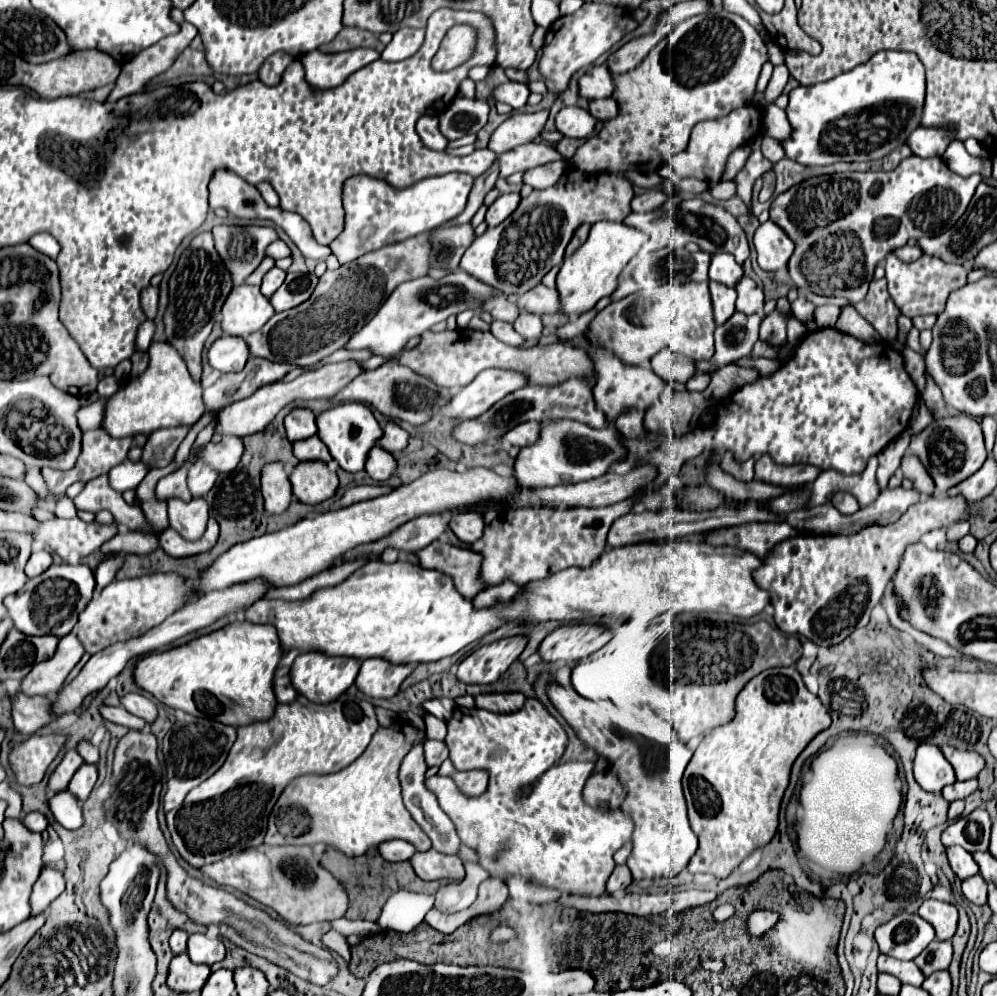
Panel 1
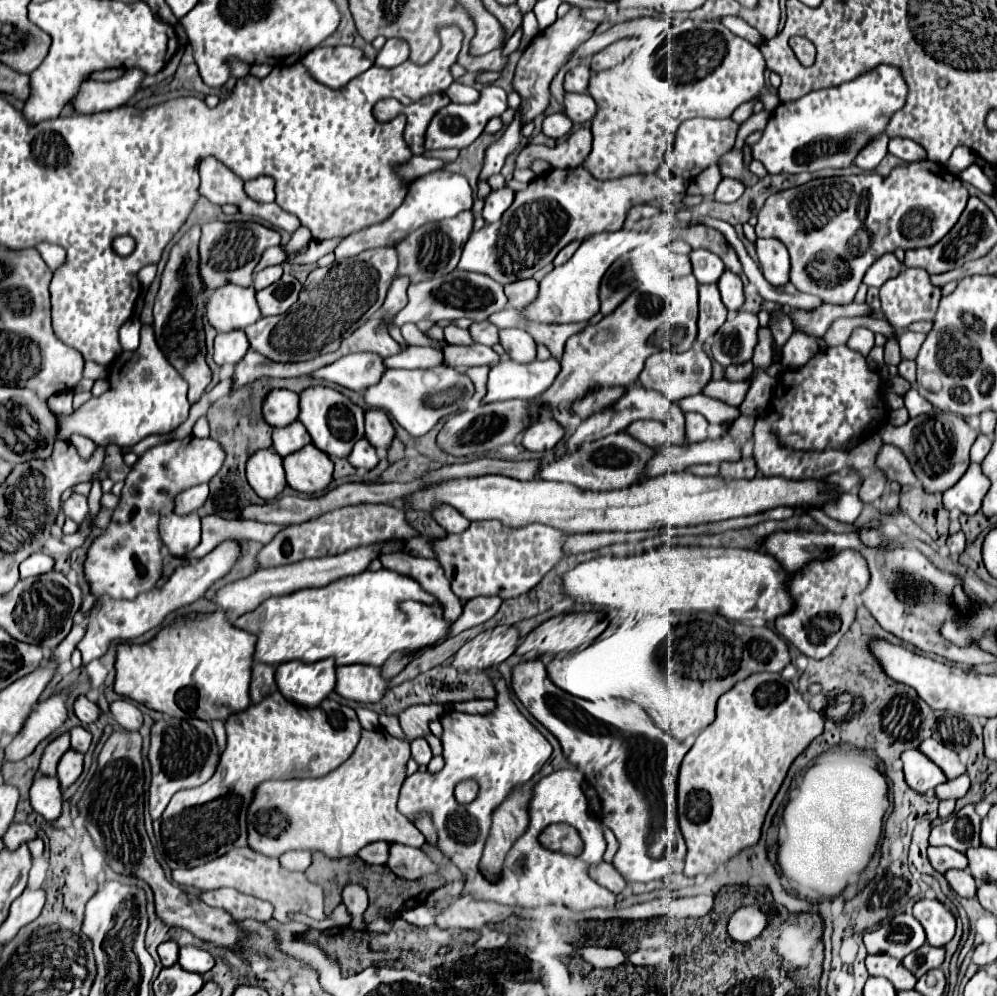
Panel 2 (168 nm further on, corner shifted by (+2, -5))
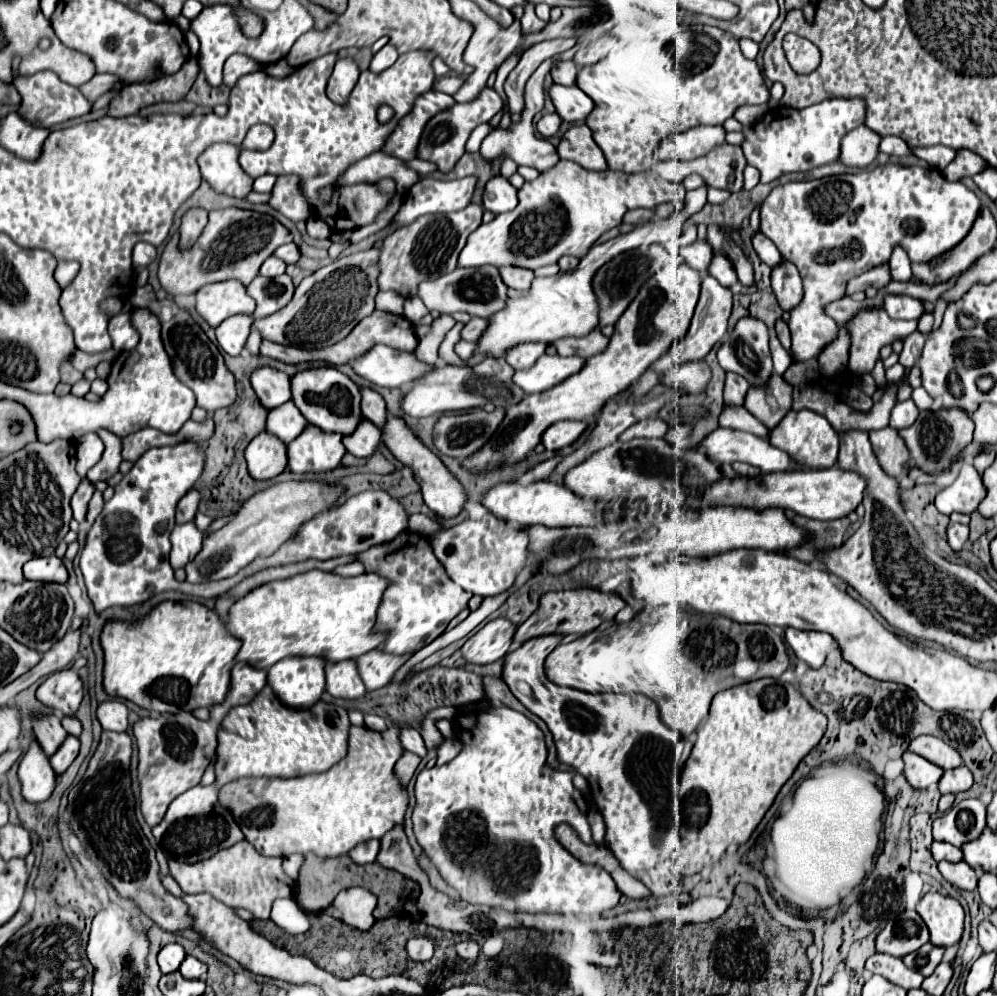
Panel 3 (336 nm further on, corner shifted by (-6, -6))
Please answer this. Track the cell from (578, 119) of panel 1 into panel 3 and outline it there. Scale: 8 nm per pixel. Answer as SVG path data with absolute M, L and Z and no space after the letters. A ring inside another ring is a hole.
M544 114L544 116L538 120L536 130L538 130L544 138L550 138L550 136L554 136L554 134L558 132L560 122L562 122L562 120L560 120L558 114Z

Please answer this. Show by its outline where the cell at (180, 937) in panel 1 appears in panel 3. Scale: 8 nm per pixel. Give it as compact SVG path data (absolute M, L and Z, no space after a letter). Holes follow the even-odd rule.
M166 944L158 952L158 966L160 966L162 974L170 974L170 972L176 972L180 968L184 958L186 958L186 952L180 944Z

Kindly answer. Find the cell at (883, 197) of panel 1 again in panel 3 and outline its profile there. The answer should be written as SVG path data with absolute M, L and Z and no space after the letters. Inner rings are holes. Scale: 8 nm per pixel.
M882 164L872 170L842 174L832 182L828 178L820 178L776 186L762 204L760 230L776 244L782 258L790 260L798 268L804 282L802 304L790 314L794 360L816 358L836 338L838 327L833 319L828 319L824 308L832 300L844 296L844 286L850 278L884 264L894 246L902 246L912 262L928 262L942 252L952 250L966 238L980 210L980 198L962 182L948 182L938 170L920 166Z

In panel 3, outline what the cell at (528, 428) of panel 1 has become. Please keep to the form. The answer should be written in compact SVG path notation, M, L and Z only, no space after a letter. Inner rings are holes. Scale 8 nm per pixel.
M566 420L566 422L556 422L552 424L544 436L542 436L542 444L546 446L546 450L560 450L564 446L570 446L572 442L576 442L580 438L580 434L588 428L586 420Z

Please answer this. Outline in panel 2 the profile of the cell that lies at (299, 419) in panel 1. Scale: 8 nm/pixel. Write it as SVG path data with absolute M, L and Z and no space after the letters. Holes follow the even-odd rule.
M276 389L264 401L264 419L276 429L294 423L298 419L298 413L300 413L300 401L298 395L292 391Z

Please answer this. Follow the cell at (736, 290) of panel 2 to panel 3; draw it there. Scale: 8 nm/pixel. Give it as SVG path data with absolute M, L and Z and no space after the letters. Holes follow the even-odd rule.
M714 250L714 256L712 256L712 262L708 266L708 274L714 276L720 284L724 286L732 286L738 278L734 276L734 268L730 264L730 260L726 260L726 256L722 256L720 252Z

